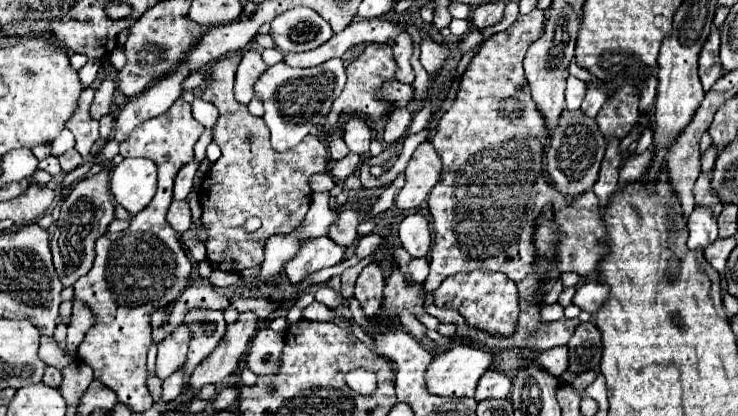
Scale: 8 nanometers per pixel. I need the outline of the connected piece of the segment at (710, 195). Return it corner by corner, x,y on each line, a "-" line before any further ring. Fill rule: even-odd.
702,173
694,185
694,197
696,197
696,205
704,205
710,207
714,211
714,217
722,211
722,201
716,195
716,191
710,187
710,173

